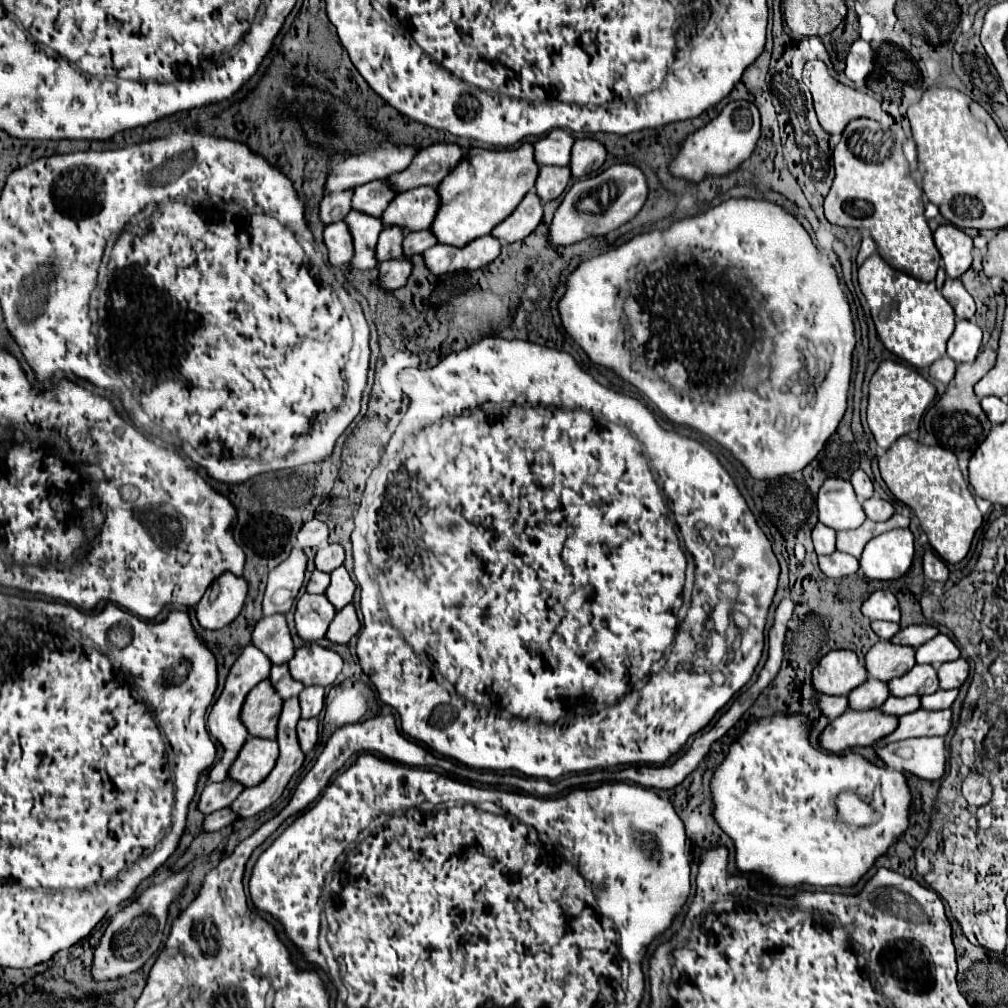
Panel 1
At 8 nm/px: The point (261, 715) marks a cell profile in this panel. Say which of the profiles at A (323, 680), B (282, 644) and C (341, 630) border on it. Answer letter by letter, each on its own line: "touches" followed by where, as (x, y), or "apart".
A: apart
B: apart
C: apart

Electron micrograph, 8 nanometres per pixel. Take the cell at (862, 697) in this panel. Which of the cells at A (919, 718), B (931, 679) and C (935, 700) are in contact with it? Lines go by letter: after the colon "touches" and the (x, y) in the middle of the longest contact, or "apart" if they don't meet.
A: apart
B: touches (889, 688)
C: apart

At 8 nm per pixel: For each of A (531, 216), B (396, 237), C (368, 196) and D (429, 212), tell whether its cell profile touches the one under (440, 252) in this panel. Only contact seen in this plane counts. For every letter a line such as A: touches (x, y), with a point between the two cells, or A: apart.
A: touches (496, 237)
B: apart
C: apart
D: apart

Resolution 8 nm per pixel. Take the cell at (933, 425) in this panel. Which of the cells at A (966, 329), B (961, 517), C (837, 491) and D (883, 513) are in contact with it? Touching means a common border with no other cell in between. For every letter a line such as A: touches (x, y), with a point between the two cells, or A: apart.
A: touches (975, 357)
B: touches (955, 456)
C: apart
D: apart

